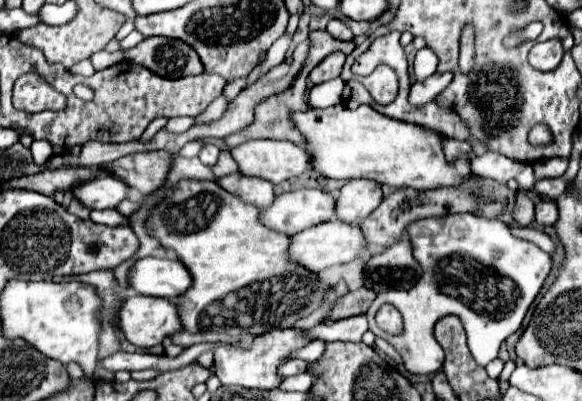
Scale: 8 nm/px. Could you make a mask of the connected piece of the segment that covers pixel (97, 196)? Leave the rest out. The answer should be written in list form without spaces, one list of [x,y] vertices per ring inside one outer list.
[[[97,176],[95,180],[79,182],[71,188],[71,196],[89,210],[115,208],[125,198],[127,186],[113,176]]]

